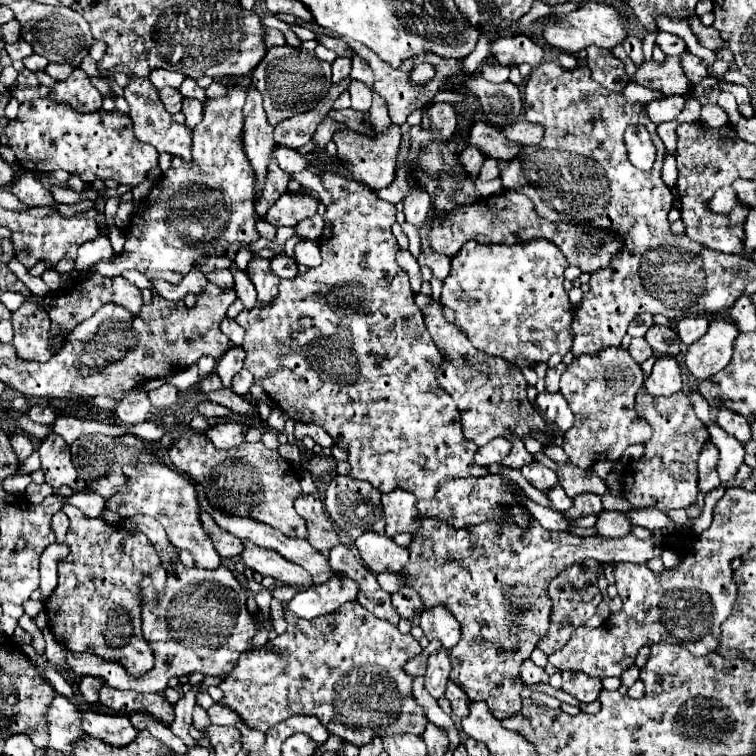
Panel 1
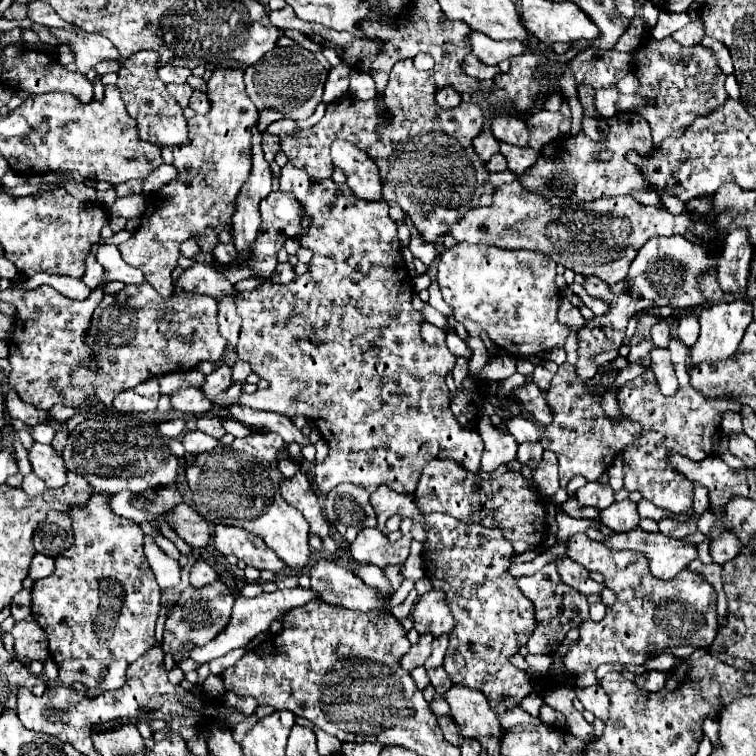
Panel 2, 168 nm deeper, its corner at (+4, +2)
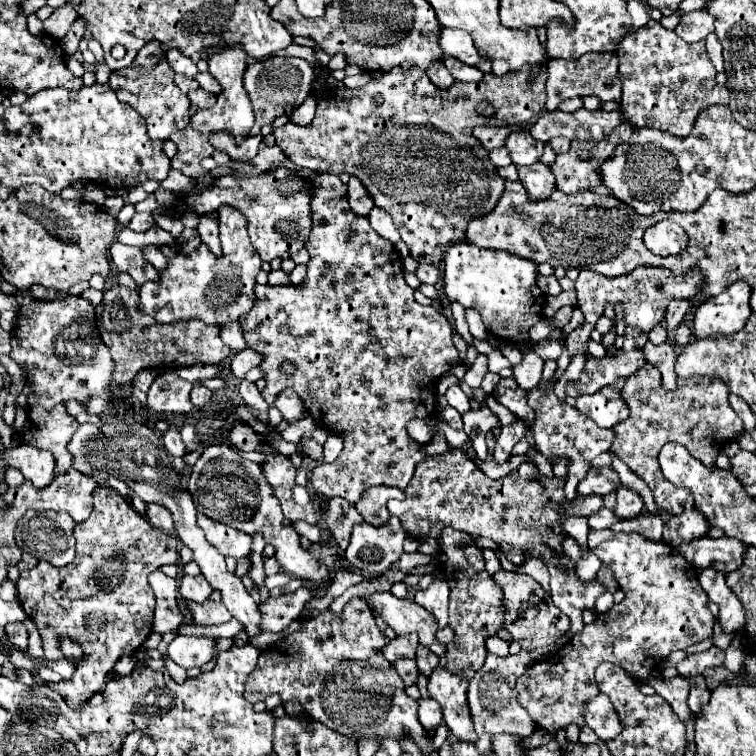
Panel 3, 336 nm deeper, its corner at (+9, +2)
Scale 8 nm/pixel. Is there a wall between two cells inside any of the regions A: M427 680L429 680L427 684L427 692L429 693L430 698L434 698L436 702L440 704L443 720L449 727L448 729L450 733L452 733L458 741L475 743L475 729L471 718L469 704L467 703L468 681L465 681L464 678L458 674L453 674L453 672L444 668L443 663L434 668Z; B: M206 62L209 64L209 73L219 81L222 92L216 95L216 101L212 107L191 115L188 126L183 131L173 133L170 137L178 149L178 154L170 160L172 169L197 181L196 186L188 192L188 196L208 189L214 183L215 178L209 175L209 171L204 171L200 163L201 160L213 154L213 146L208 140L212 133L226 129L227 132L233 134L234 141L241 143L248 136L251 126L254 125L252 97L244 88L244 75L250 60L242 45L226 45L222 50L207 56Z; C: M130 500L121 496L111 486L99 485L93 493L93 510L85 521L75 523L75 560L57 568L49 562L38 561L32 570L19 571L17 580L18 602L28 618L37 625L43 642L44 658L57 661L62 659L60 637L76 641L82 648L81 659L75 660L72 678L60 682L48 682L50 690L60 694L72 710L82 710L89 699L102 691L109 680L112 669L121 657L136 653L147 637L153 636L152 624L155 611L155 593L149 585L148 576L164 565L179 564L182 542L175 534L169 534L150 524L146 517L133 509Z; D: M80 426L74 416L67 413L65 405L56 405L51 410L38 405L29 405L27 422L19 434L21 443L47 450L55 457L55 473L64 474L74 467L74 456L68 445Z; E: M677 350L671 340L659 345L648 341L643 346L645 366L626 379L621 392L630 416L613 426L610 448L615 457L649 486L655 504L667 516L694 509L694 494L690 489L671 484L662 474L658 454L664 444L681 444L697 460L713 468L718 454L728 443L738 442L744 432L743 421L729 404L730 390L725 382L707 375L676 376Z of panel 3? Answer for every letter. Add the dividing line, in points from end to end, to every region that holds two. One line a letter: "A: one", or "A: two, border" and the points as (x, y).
A: one
B: one
C: one
D: one
E: two, border (646, 362), (658, 369), (661, 384), (667, 389), (676, 388), (678, 377)

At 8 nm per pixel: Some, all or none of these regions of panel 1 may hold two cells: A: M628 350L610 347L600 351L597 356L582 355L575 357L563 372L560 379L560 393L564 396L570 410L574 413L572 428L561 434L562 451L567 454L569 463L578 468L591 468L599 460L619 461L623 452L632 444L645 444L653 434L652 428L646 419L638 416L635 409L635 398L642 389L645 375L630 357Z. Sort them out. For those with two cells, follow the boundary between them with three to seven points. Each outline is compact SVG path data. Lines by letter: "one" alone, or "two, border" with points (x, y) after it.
A: one

